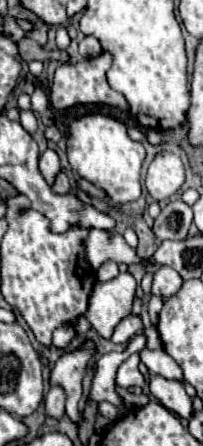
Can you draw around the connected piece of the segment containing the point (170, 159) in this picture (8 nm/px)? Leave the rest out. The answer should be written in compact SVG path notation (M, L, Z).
M159 152L155 160L149 164L145 186L153 200L161 202L175 194L185 182L185 168L177 154Z

